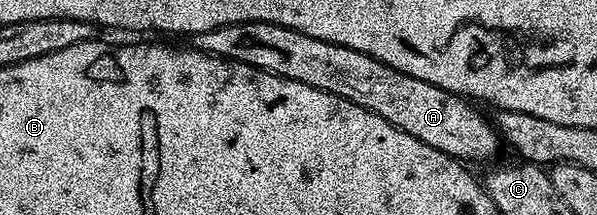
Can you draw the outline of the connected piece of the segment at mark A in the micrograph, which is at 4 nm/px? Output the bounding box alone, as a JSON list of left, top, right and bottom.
[192,22,499,160]

